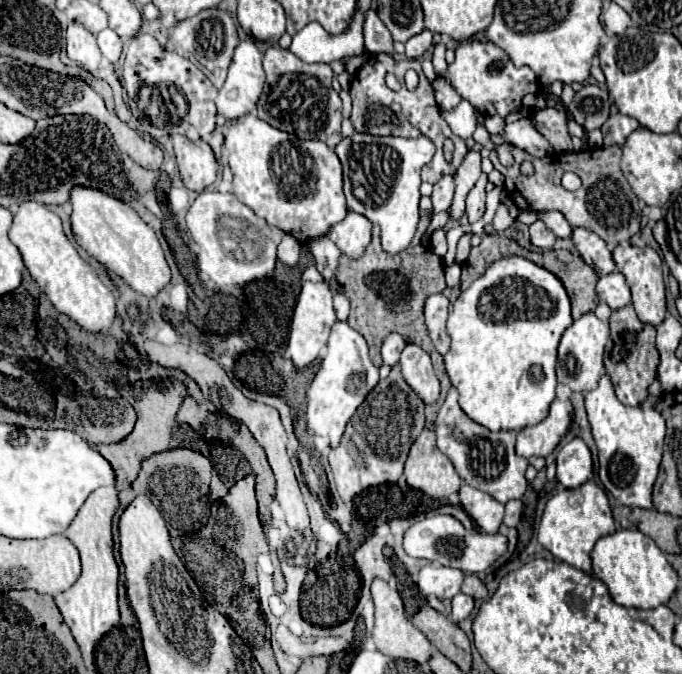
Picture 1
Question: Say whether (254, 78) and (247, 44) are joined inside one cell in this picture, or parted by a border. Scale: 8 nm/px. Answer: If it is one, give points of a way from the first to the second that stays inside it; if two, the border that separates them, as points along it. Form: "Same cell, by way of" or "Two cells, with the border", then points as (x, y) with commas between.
Same cell, by way of (246, 77)

